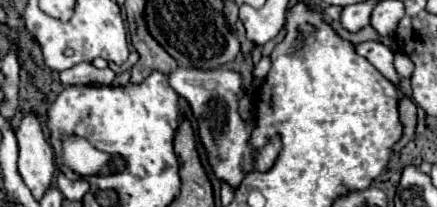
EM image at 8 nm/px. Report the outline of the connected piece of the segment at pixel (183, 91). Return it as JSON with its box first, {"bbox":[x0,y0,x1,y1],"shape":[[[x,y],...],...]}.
{"bbox":[168,66,282,190],"shape":[[[180,66],[168,74],[168,82],[178,92],[178,96],[190,104],[190,110],[198,124],[200,142],[206,150],[208,164],[220,182],[226,182],[232,190],[236,190],[250,172],[268,172],[274,166],[282,150],[280,136],[270,138],[262,146],[262,150],[256,152],[256,148],[250,144],[250,136],[256,128],[256,122],[244,122],[238,114],[238,96],[242,92],[240,72],[226,68],[200,70]]]}

